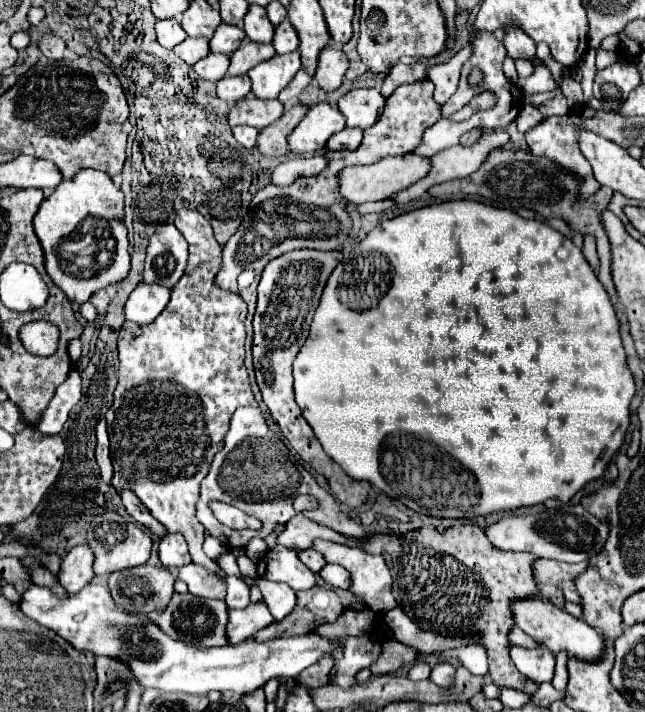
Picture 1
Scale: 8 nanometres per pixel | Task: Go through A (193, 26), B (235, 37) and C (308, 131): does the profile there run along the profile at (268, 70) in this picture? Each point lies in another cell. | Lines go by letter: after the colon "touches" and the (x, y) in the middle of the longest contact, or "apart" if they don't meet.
A: apart
B: apart
C: apart

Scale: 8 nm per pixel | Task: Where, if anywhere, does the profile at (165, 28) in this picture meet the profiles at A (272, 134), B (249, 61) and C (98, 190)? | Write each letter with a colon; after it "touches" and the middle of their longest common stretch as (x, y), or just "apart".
A: apart
B: apart
C: apart

